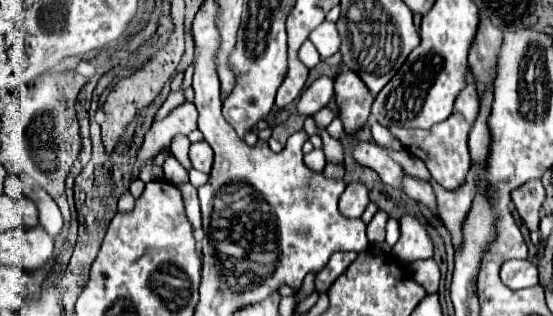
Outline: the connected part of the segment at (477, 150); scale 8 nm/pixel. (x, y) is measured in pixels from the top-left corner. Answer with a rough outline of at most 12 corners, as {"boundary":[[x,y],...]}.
{"boundary":[[493,93],[481,97],[481,111],[469,133],[469,151],[475,165],[489,153],[487,117]]}

